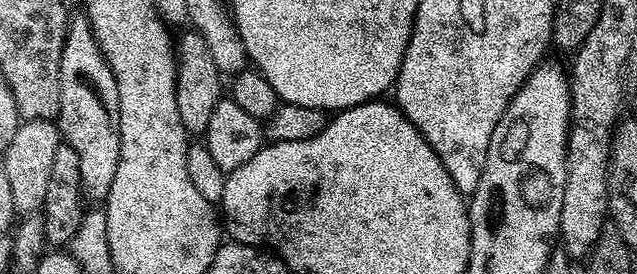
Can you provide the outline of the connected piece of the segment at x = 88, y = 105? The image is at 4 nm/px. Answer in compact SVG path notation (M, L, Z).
M85 16L71 18L64 40L64 52L60 56L60 112L56 125L61 141L71 146L76 152L76 157L80 159L82 189L85 197L89 201L91 198L94 204L105 203L120 160L120 100L116 76L106 63L106 57L100 52L100 44Z

